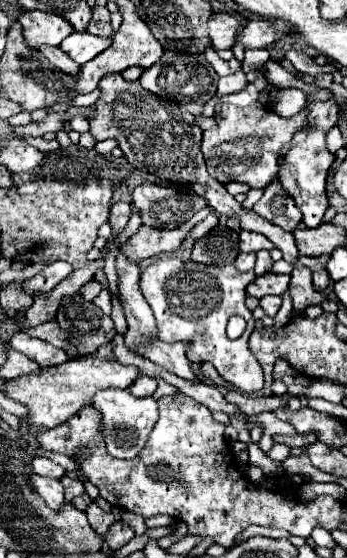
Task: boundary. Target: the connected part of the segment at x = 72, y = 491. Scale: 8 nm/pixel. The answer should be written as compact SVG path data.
M67 475L61 479L61 483L63 483L63 487L65 487L65 501L71 501L73 497L77 497L77 495L81 495L81 493L85 491L85 487L83 487L81 481L69 479Z

